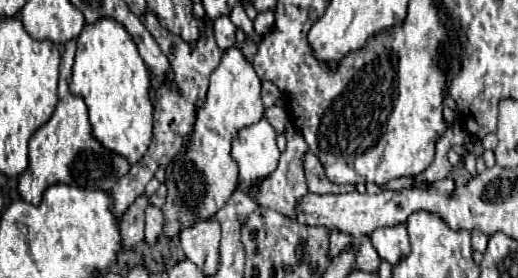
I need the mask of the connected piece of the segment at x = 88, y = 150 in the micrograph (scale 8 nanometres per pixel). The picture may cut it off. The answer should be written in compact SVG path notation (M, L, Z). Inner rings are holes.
M76 40L66 42L66 50L60 60L58 106L56 106L52 118L44 126L40 126L30 138L28 168L24 170L24 174L18 180L18 192L30 204L38 204L42 200L44 190L50 184L58 184L58 182L78 186L78 188L86 186L86 188L98 188L98 190L110 192L112 186L116 184L116 180L126 176L126 172L130 170L130 162L124 156L118 156L116 152L102 148L102 144L98 144L98 140L94 140L82 96L74 96L68 90L70 76L72 76L72 64L74 64L74 52L76 52Z

